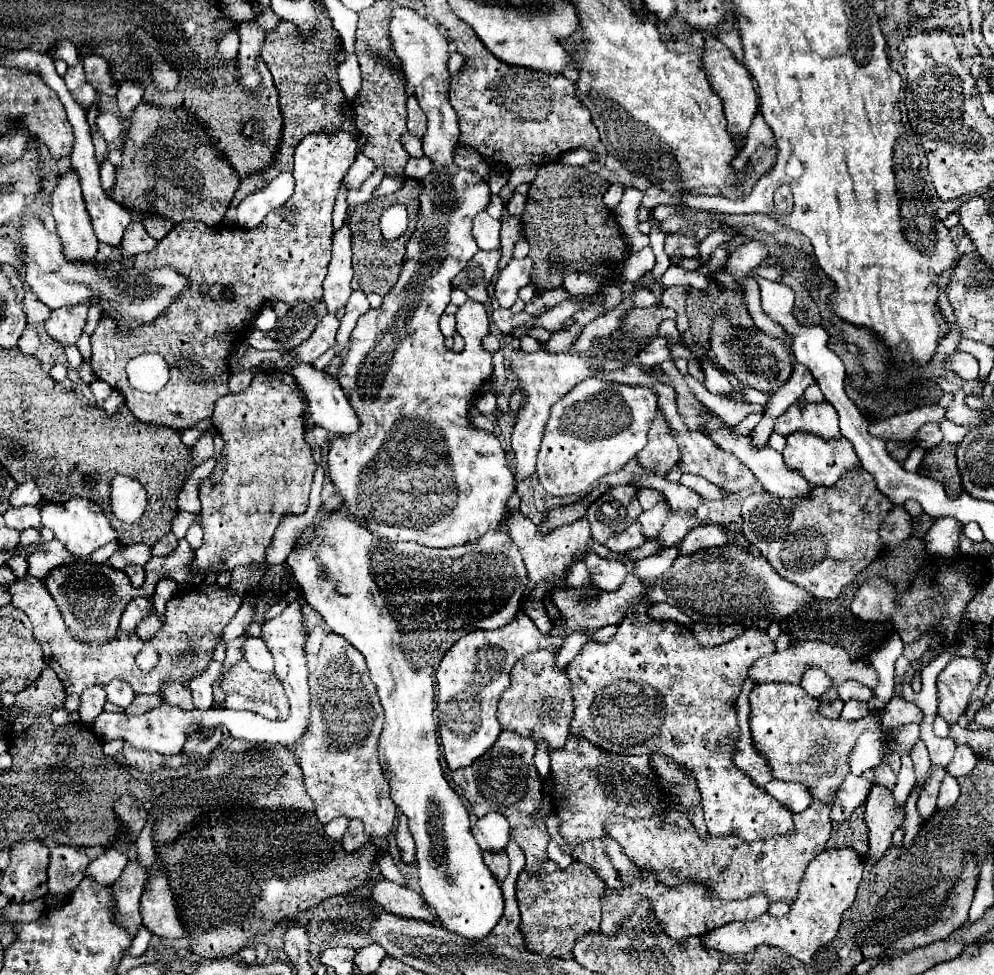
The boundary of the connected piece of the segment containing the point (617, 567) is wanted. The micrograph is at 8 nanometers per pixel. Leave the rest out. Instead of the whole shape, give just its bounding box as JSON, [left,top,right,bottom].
[585,537,629,590]

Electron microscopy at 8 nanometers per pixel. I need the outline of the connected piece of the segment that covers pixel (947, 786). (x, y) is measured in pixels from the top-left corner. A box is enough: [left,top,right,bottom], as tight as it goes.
[937,776,959,810]

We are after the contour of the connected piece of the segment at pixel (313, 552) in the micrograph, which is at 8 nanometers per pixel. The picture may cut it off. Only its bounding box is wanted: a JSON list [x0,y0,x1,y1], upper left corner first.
[285,510,527,940]

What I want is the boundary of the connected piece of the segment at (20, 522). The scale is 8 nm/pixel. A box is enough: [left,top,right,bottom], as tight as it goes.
[3,508,43,532]

